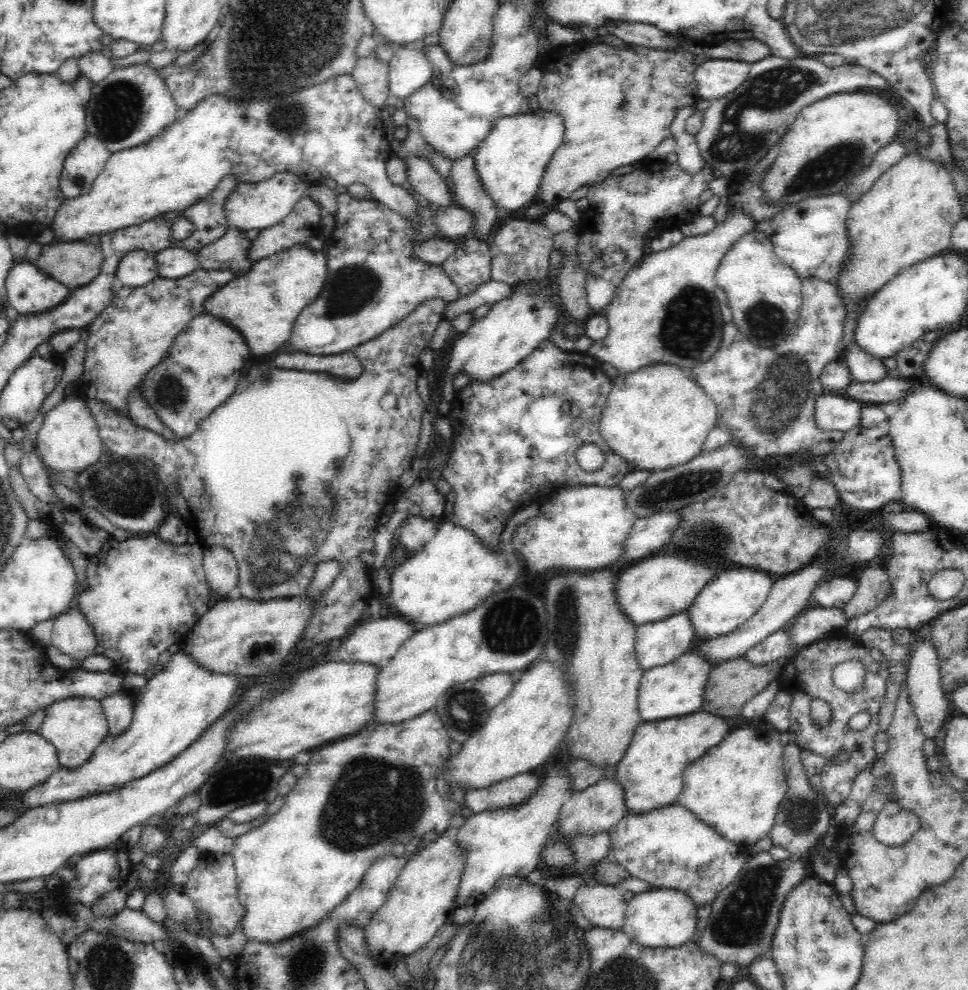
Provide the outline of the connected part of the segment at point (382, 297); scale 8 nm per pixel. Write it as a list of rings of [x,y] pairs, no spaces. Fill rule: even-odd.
[[[348,191],[336,198],[335,227],[330,237],[325,239],[324,253],[327,260],[327,277],[318,295],[308,306],[302,309],[294,324],[294,332],[290,336],[290,346],[308,354],[340,354],[354,350],[360,344],[373,340],[394,324],[405,319],[418,304],[430,298],[442,298],[452,302],[460,298],[458,285],[452,282],[448,273],[437,264],[424,262],[414,255],[412,248],[420,242],[436,237],[438,227],[434,225],[436,205],[424,208],[420,205],[421,223],[412,225],[406,217],[390,209],[376,200],[358,200]]]

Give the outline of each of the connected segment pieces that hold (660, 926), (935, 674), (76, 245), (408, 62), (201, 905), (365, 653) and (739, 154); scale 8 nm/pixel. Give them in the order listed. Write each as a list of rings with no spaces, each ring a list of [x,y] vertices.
[[[654,887],[651,891],[635,893],[627,902],[622,930],[635,943],[643,947],[677,947],[694,940],[697,936],[697,907],[685,892],[666,887]]]
[[[925,639],[923,642],[914,643],[908,654],[907,676],[905,682],[908,688],[908,699],[912,703],[912,709],[916,713],[916,719],[925,738],[936,738],[937,732],[944,722],[948,721],[952,713],[952,705],[946,692],[942,689],[940,667],[938,667],[938,651],[932,643],[932,639]]]
[[[88,240],[56,241],[43,245],[34,263],[38,269],[73,291],[95,279],[103,260],[101,247]]]
[[[398,45],[389,66],[389,95],[403,101],[430,83],[434,78],[433,65],[422,50],[412,45],[406,48]]]
[[[202,852],[200,860],[182,888],[196,905],[196,910],[208,915],[210,930],[216,935],[229,936],[232,934],[237,930],[244,916],[245,908],[238,901],[238,881],[236,880],[236,867],[234,867],[232,855],[213,855]]]
[[[386,613],[379,620],[356,625],[348,635],[341,639],[338,652],[334,652],[334,659],[344,662],[364,662],[380,667],[386,666],[403,642],[418,629],[419,627],[416,627],[412,621]]]
[[[765,56],[762,60],[750,65],[748,79],[730,95],[715,99],[703,112],[702,129],[695,135],[701,157],[717,174],[733,179],[740,172],[758,163],[765,154],[778,142],[798,118],[798,114],[810,104],[830,96],[860,92],[860,90],[892,90],[882,76],[868,68],[844,64],[830,68],[819,62],[814,56],[800,56],[793,60],[779,56]]]

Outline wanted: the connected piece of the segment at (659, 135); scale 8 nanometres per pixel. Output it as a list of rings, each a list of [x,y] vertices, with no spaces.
[[[588,40],[552,46],[542,54],[538,64],[543,73],[537,92],[540,109],[558,113],[564,119],[565,134],[562,145],[547,164],[535,202],[556,210],[562,200],[570,198],[572,192],[581,186],[602,182],[614,168],[645,161],[646,156],[671,136],[670,128],[676,113],[700,100],[695,87],[695,60],[693,53],[680,47],[655,49],[631,45],[630,48],[619,48]]]

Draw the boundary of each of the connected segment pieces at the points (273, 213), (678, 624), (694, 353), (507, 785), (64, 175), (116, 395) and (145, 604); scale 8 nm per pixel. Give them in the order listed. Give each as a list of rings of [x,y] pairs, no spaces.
[[[292,170],[274,173],[270,178],[257,183],[239,182],[225,203],[224,214],[228,226],[243,231],[252,228],[260,231],[263,228],[270,228],[282,222],[282,219],[294,210],[295,205],[303,197],[308,196],[307,188],[308,184],[302,182],[299,174],[295,174]]]
[[[686,611],[666,620],[638,625],[635,635],[636,659],[645,671],[672,662],[692,650],[695,639]]]
[[[730,211],[723,222],[716,224],[710,232],[698,236],[683,236],[682,240],[660,252],[645,251],[640,262],[625,274],[617,286],[610,304],[605,306],[603,314],[609,324],[608,334],[602,340],[594,341],[587,354],[602,363],[609,362],[620,373],[636,372],[643,366],[656,363],[678,365],[683,370],[710,360],[718,346],[722,343],[722,313],[721,301],[715,295],[715,272],[721,263],[723,255],[730,247],[747,232],[754,231],[757,223],[751,216],[741,211]]]
[[[522,773],[486,788],[468,789],[465,792],[465,805],[472,815],[485,810],[516,806],[525,801],[538,788],[538,785],[538,776]]]
[[[87,134],[66,156],[59,180],[64,199],[90,192],[94,180],[102,172],[112,153],[98,138]]]
[[[230,269],[204,270],[194,272],[177,279],[157,277],[152,282],[139,287],[127,287],[114,284],[112,302],[87,325],[86,351],[84,356],[84,371],[79,378],[78,389],[87,400],[101,400],[116,410],[126,411],[130,390],[135,388],[143,379],[146,372],[162,362],[176,336],[188,326],[188,323],[203,313],[203,302],[217,288],[223,287],[234,278]]]
[[[151,532],[120,541],[112,537],[102,545],[96,556],[88,556],[88,586],[76,595],[75,606],[80,608],[93,628],[97,644],[104,646],[103,654],[114,661],[119,672],[144,675],[152,673],[160,654],[186,636],[216,600],[206,581],[204,549],[201,539],[195,544],[166,543],[156,532]]]

